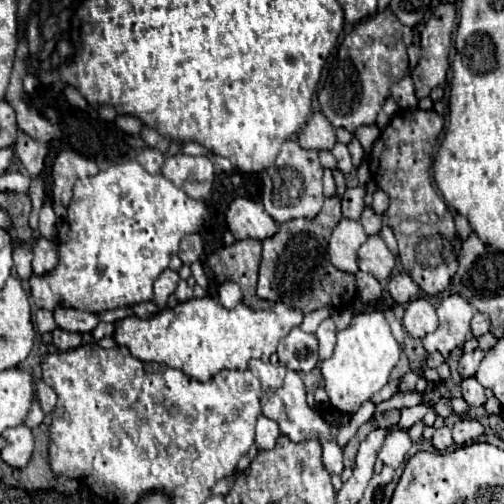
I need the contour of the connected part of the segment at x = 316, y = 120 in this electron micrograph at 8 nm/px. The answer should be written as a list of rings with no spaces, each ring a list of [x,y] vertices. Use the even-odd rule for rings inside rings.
[[[316,111],[312,119],[304,125],[304,129],[300,129],[298,133],[298,145],[302,145],[302,149],[324,151],[324,149],[332,149],[334,143],[336,143],[334,127],[320,111]]]

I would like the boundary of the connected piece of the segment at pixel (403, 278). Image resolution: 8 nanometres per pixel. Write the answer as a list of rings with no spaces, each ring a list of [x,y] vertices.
[[[396,273],[396,275],[390,277],[388,291],[390,291],[392,299],[394,299],[398,305],[406,305],[408,301],[412,301],[412,299],[418,297],[420,287],[414,285],[414,281],[410,279],[408,273]]]

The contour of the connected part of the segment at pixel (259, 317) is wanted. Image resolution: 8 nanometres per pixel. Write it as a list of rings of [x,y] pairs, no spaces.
[[[202,297],[178,303],[176,307],[164,307],[148,319],[140,319],[134,313],[114,323],[114,341],[126,345],[140,361],[156,361],[168,367],[180,369],[196,381],[210,381],[222,369],[246,369],[248,361],[258,357],[268,361],[276,351],[276,345],[292,327],[302,323],[302,311],[290,309],[284,303],[276,303],[264,311],[252,311],[244,303],[232,311],[224,309],[216,299]]]

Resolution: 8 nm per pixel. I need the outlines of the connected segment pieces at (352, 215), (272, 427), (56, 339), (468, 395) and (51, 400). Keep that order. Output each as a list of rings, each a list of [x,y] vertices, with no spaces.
[[[364,187],[346,189],[346,193],[342,195],[342,215],[348,219],[358,219],[364,209],[364,195],[366,195]]]
[[[260,415],[258,423],[256,423],[256,445],[260,449],[274,449],[278,437],[280,437],[278,423],[264,417],[264,415]]]
[[[54,329],[52,331],[52,343],[60,349],[60,351],[66,351],[66,349],[74,349],[80,345],[80,335],[78,333],[70,333],[70,331],[64,331],[64,329]]]
[[[474,377],[462,379],[462,383],[460,383],[460,391],[462,391],[462,397],[466,399],[466,403],[472,405],[472,407],[482,407],[482,405],[486,403],[484,387],[482,387]]]
[[[36,381],[36,389],[34,389],[34,397],[40,403],[44,413],[50,413],[56,405],[56,393],[44,383],[44,381]]]

